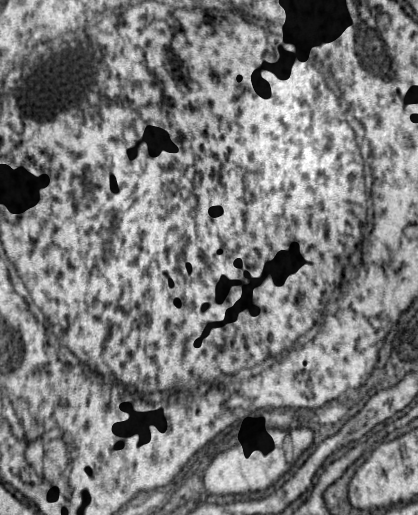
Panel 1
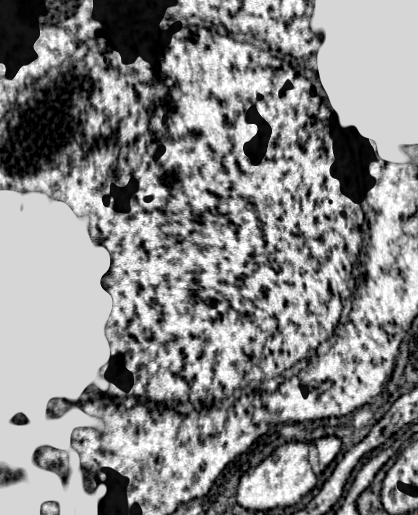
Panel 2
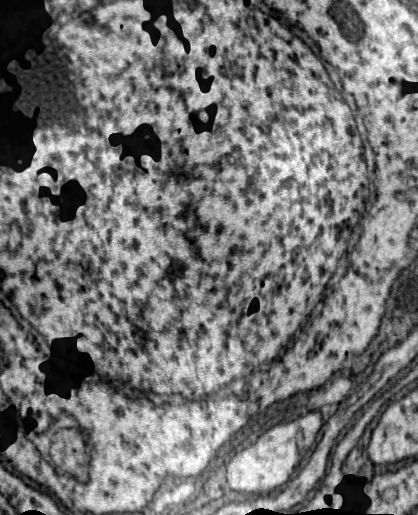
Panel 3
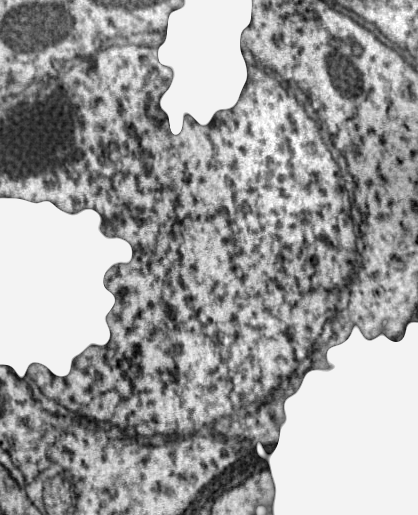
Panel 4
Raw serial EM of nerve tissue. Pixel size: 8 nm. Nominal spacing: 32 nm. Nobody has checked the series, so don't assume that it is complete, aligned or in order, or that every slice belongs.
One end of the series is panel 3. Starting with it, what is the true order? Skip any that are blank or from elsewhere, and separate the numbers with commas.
3, 4, 1, 2

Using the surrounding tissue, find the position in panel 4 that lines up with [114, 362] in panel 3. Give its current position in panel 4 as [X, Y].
[101, 407]

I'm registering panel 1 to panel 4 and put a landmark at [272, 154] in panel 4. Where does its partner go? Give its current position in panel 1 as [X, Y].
[292, 121]

